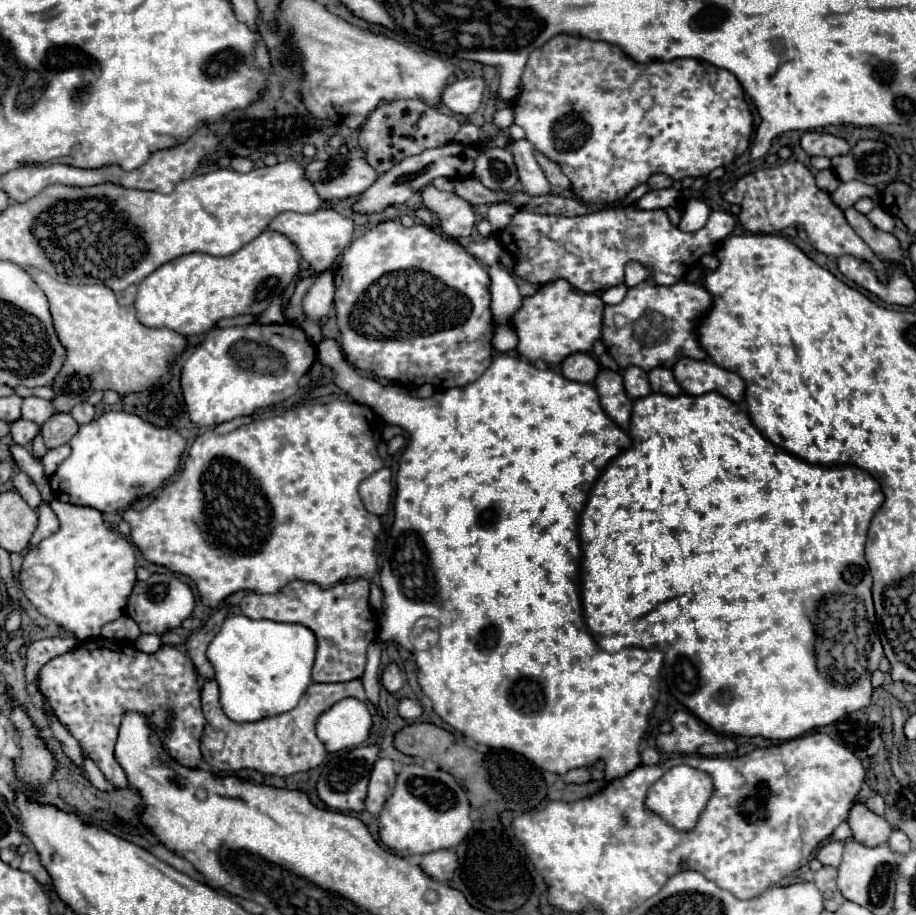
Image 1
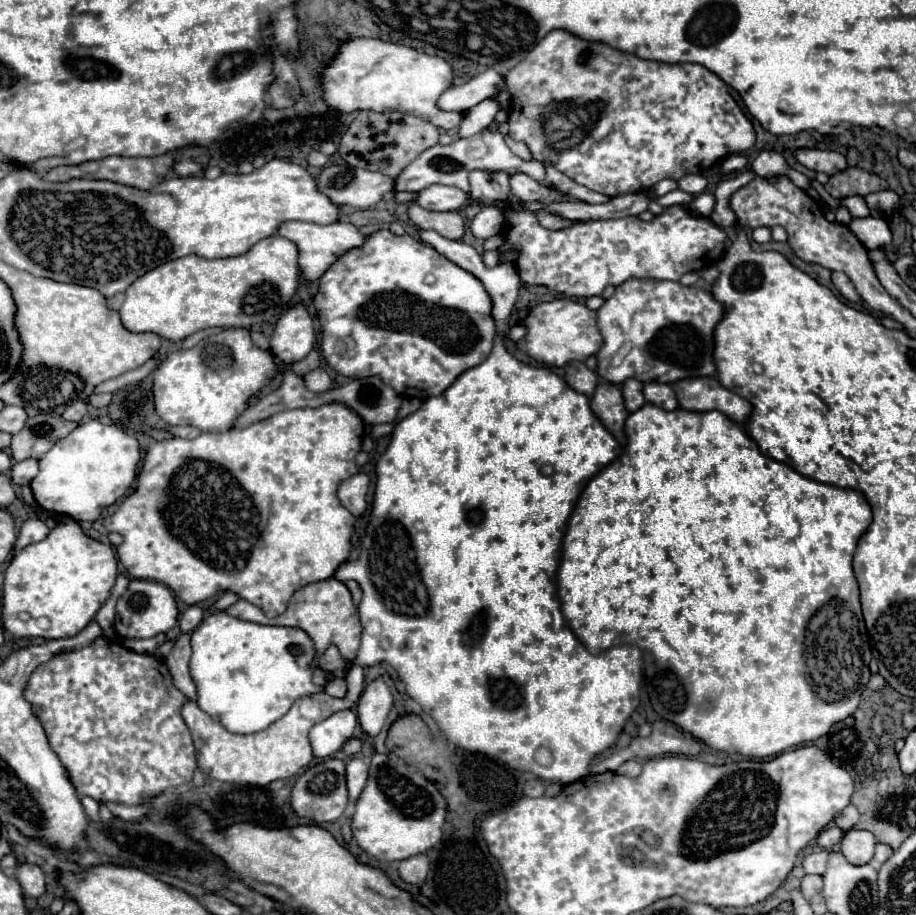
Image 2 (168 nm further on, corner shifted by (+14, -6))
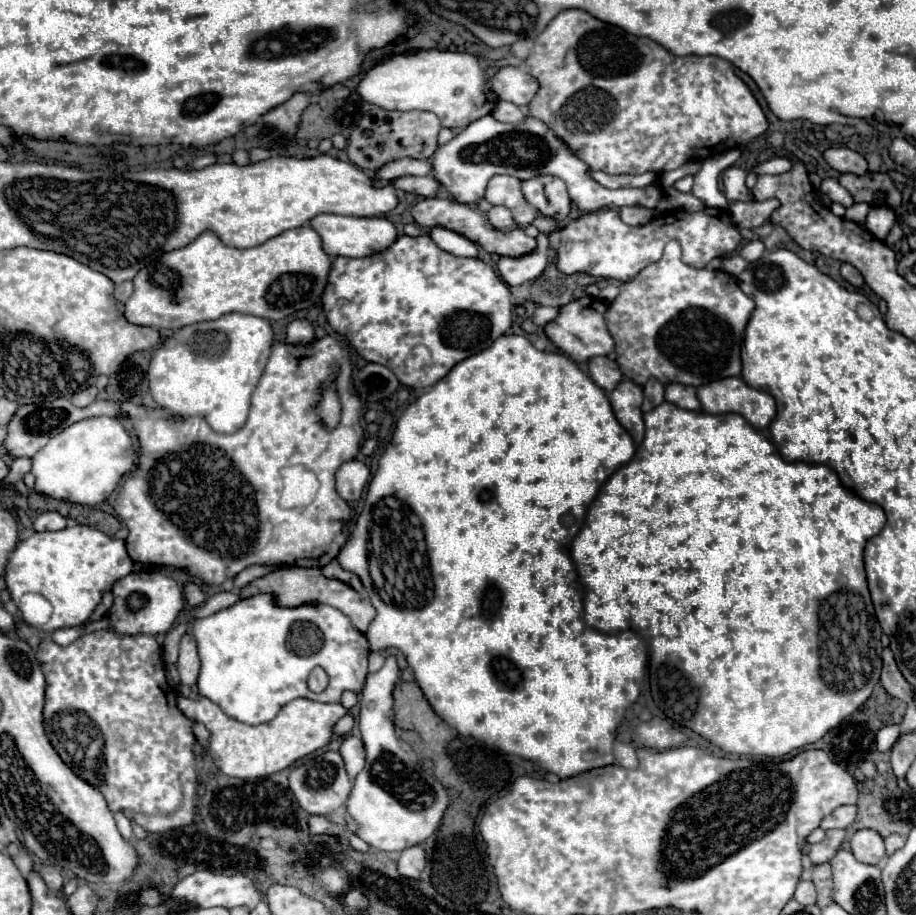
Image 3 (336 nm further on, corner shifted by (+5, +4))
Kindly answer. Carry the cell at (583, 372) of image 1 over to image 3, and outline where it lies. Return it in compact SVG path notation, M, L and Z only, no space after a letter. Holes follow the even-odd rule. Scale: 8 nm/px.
M606 356L592 358L588 362L588 368L590 368L592 380L606 392L612 392L618 386L618 382L622 380L622 372L620 372L618 364Z

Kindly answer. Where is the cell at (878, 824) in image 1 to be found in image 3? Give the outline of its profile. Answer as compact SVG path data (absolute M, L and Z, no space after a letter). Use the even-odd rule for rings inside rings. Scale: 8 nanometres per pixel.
M858 830L850 842L852 842L852 854L856 856L858 862L876 866L886 856L884 840L874 830Z

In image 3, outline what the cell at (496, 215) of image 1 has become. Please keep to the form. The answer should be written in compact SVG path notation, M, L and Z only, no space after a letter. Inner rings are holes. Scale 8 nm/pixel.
M492 206L488 212L488 220L494 228L512 228L514 226L514 218L510 214L510 210L506 206Z

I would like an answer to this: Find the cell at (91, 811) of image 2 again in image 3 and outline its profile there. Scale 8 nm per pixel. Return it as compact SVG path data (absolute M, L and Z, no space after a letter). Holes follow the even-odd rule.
M116 812L116 814L114 814L114 818L116 818L116 824L118 824L118 830L120 830L120 834L122 834L126 840L130 840L130 838L134 836L130 820L128 820L128 818L126 818L122 812Z

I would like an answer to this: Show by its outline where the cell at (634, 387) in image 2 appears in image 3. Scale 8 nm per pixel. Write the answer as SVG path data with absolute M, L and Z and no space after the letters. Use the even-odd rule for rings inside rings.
M650 378L650 382L646 382L646 386L644 386L642 410L650 412L654 406L660 406L662 402L664 402L664 386L656 378Z

